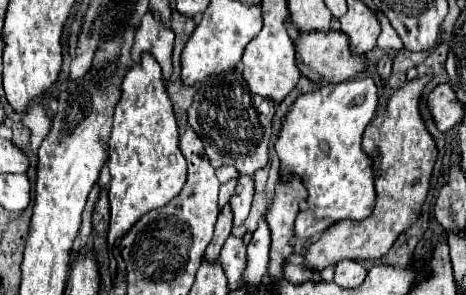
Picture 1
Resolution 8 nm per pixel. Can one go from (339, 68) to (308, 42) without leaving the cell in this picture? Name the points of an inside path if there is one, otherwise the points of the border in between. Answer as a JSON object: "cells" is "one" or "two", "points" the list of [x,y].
{"cells":"one","points":[[333,64]]}

